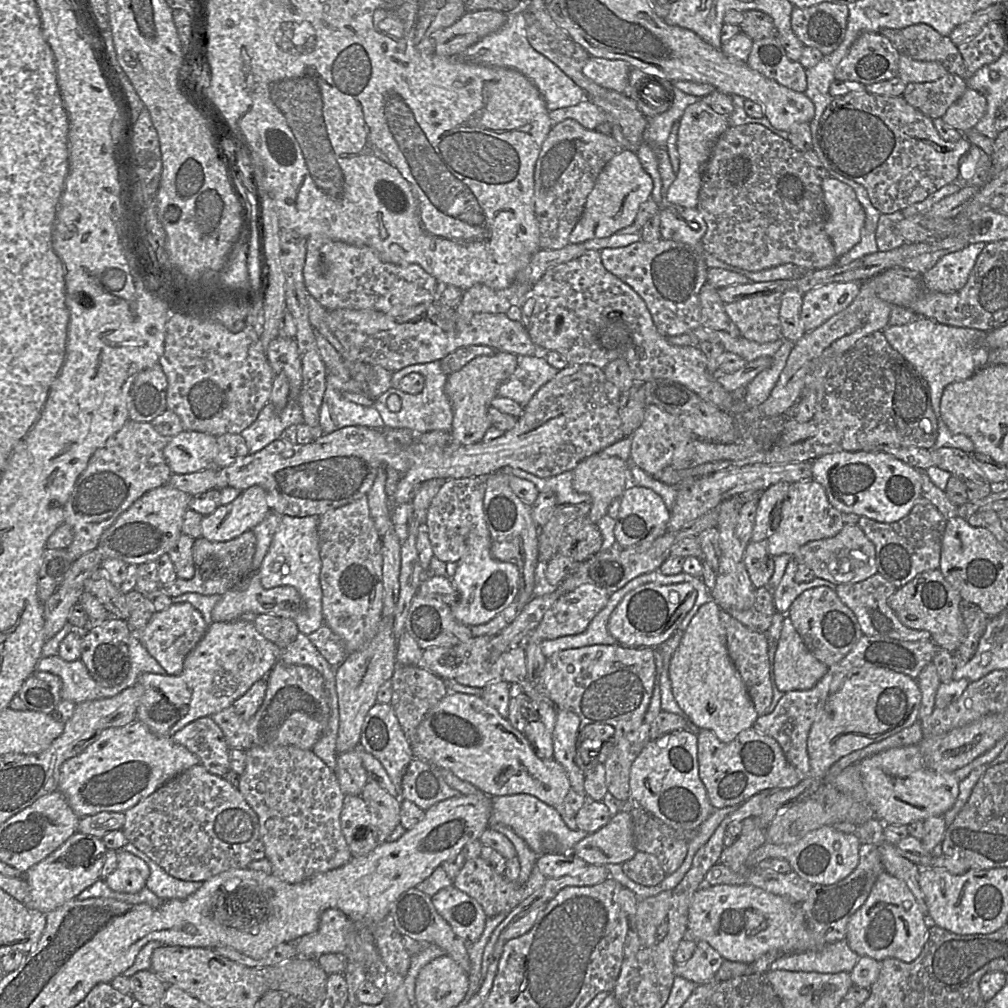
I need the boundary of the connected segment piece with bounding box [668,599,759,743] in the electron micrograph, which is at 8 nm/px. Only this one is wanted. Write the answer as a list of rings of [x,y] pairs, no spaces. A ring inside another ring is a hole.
[[[713,599],[700,606],[670,659],[668,673],[673,696],[690,722],[700,729],[711,730],[721,742],[730,743],[740,732],[752,728],[759,715],[738,670],[729,657],[726,632],[719,618],[720,611],[721,608]]]

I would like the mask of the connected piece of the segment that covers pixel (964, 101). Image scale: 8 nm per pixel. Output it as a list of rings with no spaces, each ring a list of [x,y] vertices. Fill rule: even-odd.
[[[968,88],[956,100],[942,117],[950,127],[965,133],[973,128],[982,119],[987,109],[987,99],[980,92]]]

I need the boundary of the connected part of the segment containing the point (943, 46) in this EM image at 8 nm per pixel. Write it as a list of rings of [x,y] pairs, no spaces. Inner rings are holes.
[[[928,24],[902,29],[885,28],[880,33],[889,39],[900,55],[919,61],[941,63],[950,74],[968,79],[964,60],[949,36],[943,36]]]

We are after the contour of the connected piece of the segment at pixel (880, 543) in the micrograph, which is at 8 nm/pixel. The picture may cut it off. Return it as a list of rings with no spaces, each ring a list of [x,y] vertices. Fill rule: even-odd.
[[[920,498],[910,513],[899,521],[881,523],[860,516],[857,525],[875,546],[877,573],[896,588],[901,588],[919,574],[939,569],[946,522],[945,517],[930,501]]]

